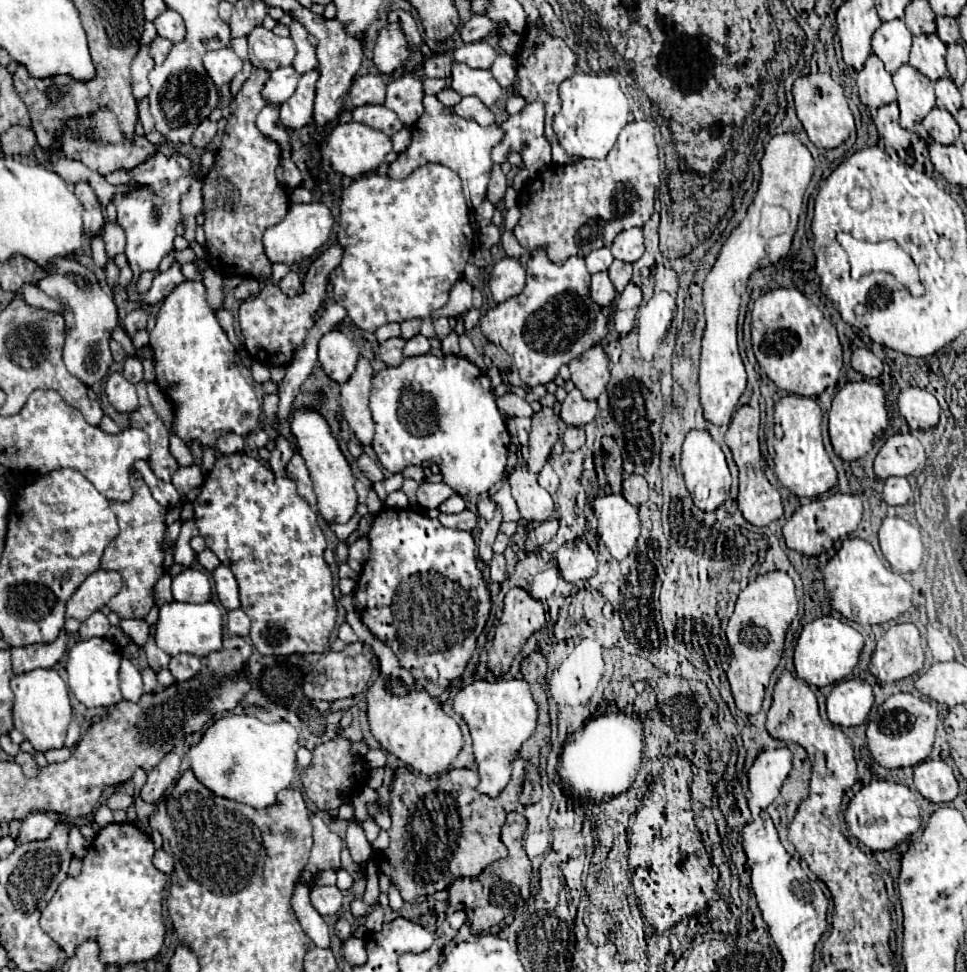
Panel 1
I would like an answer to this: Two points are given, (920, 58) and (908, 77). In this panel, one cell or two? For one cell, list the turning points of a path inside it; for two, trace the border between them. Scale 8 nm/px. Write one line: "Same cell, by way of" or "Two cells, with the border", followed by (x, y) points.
Two cells, with the border (908, 64), (934, 82)

